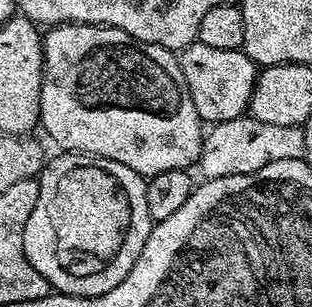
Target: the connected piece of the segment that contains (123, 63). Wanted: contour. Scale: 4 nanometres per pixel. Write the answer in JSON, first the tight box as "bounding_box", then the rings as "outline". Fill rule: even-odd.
{"bounding_box":[39,24,206,178],"outline":[[[58,24],[49,27],[43,33],[42,39],[44,41],[44,77],[40,91],[39,127],[44,128],[45,134],[57,144],[57,149],[66,152],[82,152],[86,156],[110,158],[114,162],[122,162],[122,166],[130,166],[130,170],[134,170],[145,178],[162,174],[162,170],[178,170],[179,168],[188,170],[199,161],[206,132],[202,127],[198,110],[194,110],[194,98],[190,98],[186,78],[182,78],[179,59],[169,49],[138,42],[122,30],[103,28],[100,24]]]}

